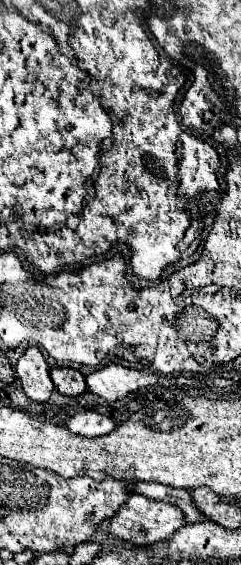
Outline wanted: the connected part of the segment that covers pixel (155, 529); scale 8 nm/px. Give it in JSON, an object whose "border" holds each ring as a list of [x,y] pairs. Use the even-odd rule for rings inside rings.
{"border":[[[131,495],[125,505],[119,507],[115,517],[109,519],[109,533],[121,541],[133,543],[133,545],[151,545],[163,539],[169,539],[181,525],[183,525],[183,513],[175,509],[175,505],[163,503],[163,501],[149,501],[143,495]]]}

